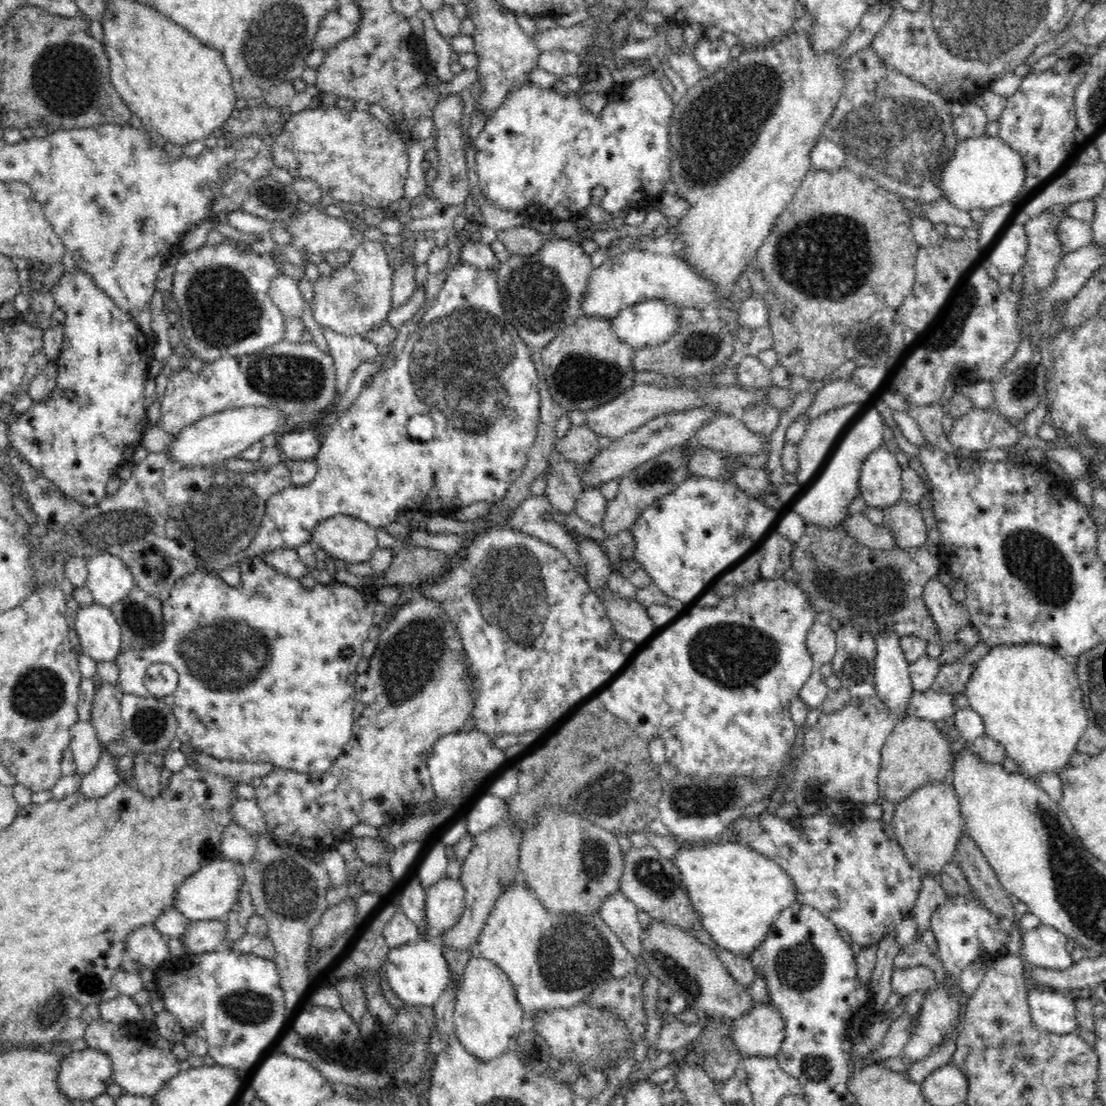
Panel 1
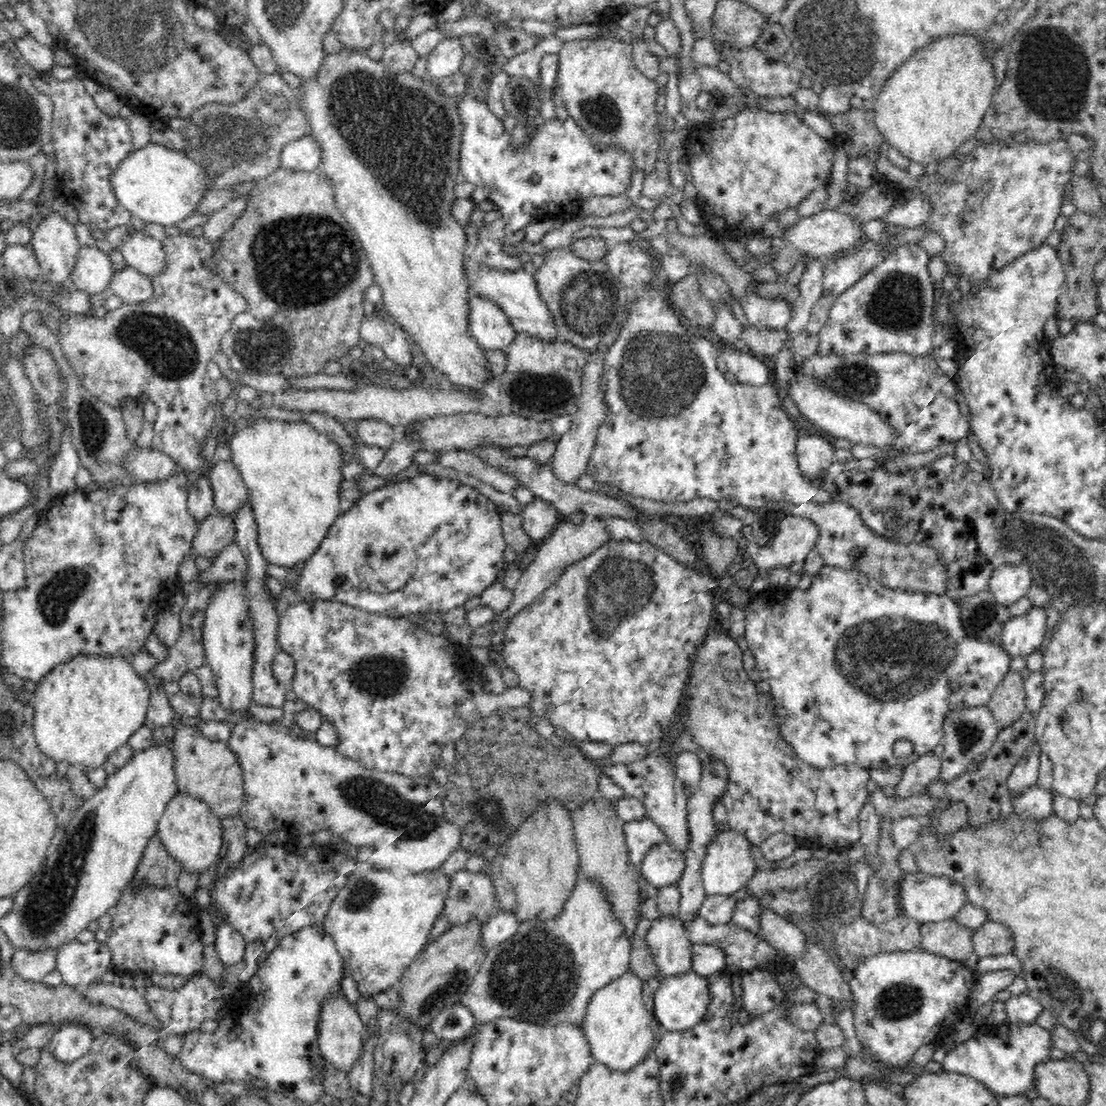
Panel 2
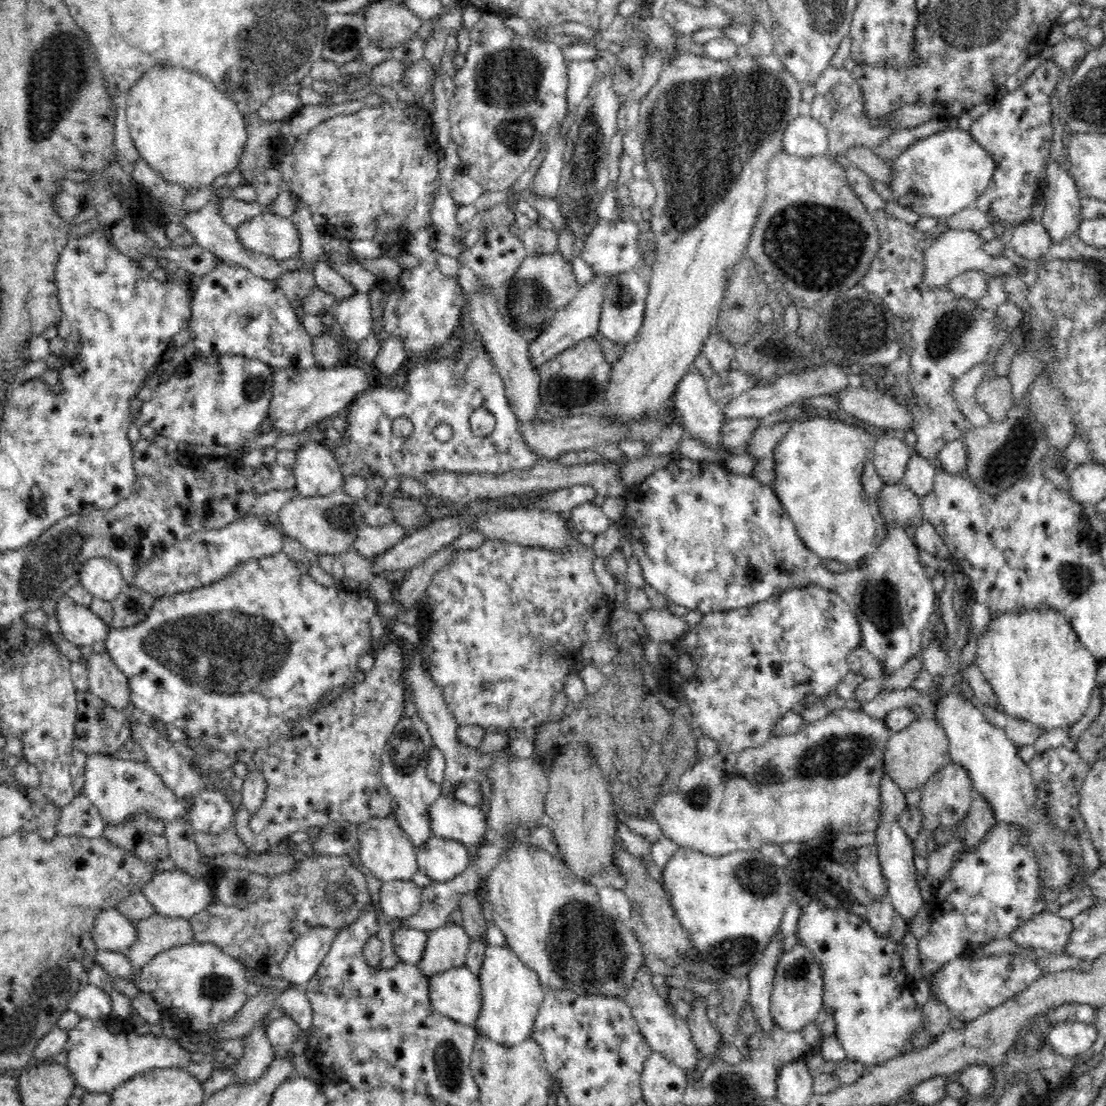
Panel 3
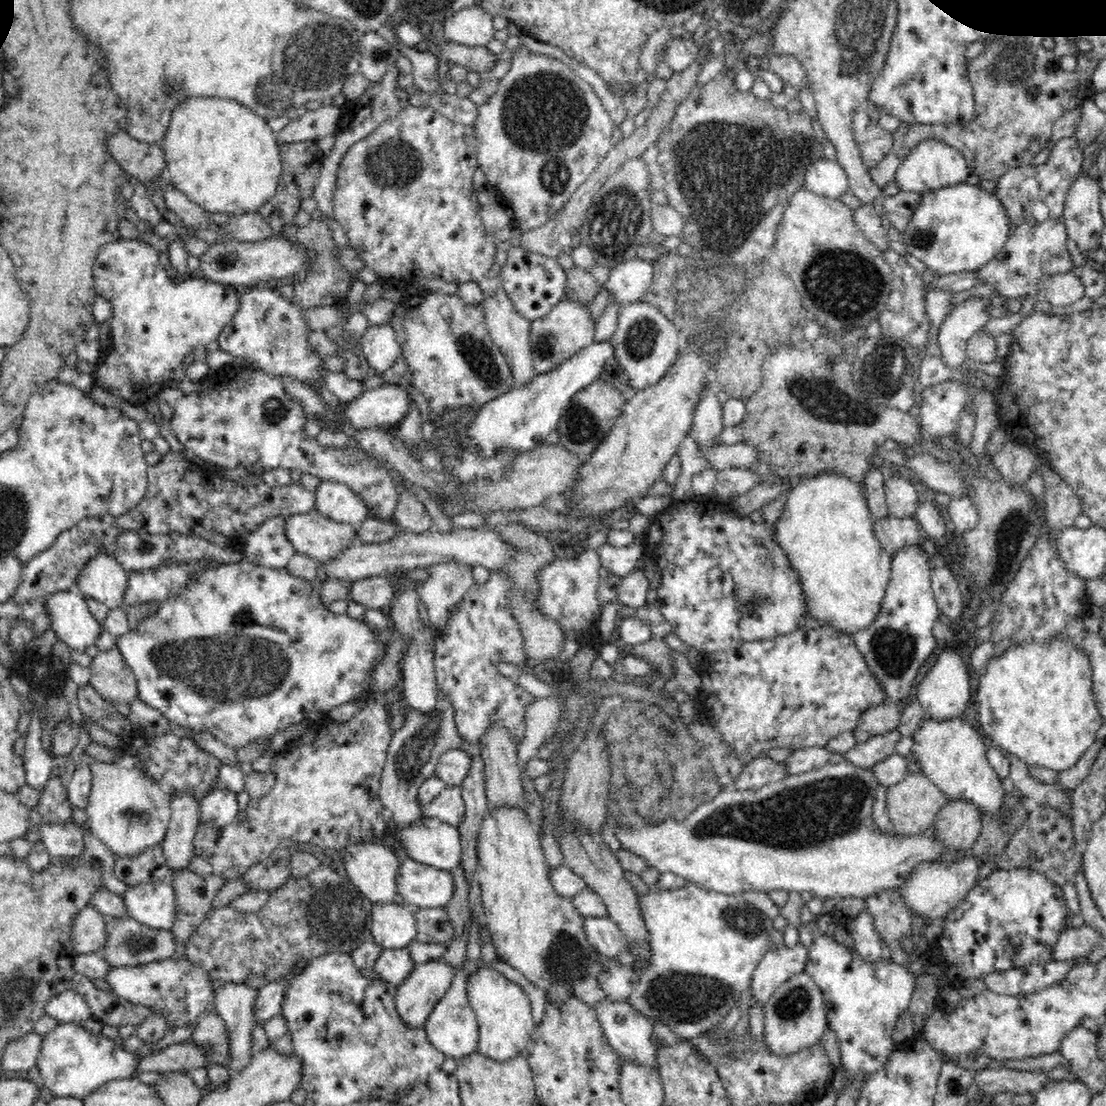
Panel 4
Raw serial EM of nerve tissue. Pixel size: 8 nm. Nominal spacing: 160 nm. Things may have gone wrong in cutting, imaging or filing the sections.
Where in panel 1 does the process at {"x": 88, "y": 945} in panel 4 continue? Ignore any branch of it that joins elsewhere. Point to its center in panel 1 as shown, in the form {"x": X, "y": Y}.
{"x": 148, "y": 946}

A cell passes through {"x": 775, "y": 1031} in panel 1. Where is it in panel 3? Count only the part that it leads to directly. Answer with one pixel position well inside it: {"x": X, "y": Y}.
{"x": 797, "y": 998}

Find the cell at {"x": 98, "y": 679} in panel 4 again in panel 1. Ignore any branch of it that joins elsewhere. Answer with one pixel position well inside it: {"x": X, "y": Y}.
{"x": 106, "y": 716}

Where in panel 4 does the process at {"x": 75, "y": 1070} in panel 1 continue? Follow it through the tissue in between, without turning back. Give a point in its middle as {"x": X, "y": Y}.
{"x": 2, "y": 1103}

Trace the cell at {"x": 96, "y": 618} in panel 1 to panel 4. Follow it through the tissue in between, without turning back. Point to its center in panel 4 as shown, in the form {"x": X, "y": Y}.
{"x": 70, "y": 618}

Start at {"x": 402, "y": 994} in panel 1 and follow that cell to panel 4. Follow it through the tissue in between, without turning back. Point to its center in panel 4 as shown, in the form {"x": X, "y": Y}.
{"x": 453, "y": 1029}

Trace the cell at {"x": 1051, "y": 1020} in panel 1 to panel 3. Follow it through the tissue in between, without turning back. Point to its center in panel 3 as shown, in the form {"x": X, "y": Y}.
{"x": 1069, "y": 1038}

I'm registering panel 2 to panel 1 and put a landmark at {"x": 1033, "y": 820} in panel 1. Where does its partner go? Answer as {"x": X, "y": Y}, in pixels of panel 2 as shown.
{"x": 93, "y": 842}

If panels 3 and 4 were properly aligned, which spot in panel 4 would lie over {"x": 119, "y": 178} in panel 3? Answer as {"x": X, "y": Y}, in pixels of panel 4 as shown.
{"x": 149, "y": 185}

